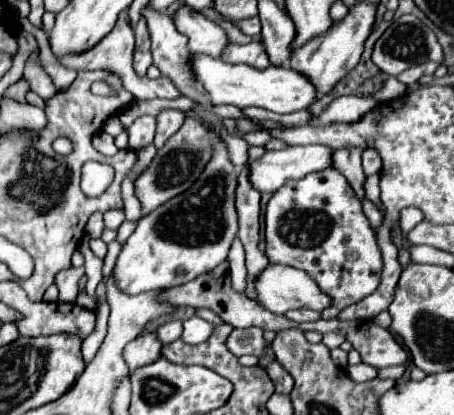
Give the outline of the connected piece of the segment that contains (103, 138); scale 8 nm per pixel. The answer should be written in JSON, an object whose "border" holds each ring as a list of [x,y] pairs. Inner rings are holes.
{"border":[[[98,132],[94,138],[92,138],[92,144],[94,144],[94,148],[100,152],[100,154],[104,154],[104,156],[114,156],[116,152],[118,152],[118,148],[116,148],[116,144],[114,144],[114,138],[108,134],[108,132]]]}

